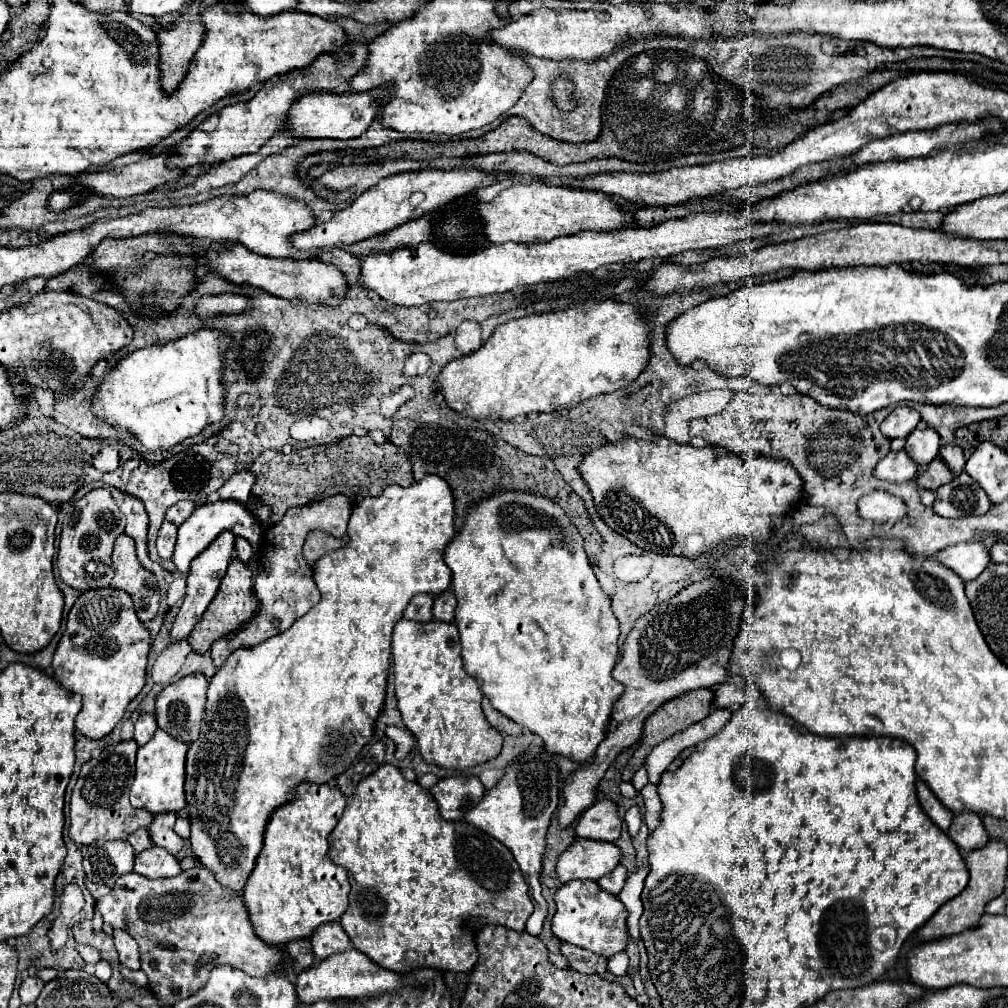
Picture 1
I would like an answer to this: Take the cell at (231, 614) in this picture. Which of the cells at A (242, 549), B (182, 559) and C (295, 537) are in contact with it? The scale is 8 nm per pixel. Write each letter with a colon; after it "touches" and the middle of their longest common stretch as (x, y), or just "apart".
A: touches (239, 559)
B: apart
C: touches (247, 620)

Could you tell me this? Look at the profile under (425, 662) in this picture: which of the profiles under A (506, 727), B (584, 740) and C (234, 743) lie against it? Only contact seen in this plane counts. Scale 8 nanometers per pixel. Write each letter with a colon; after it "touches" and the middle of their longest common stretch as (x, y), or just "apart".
A: touches (487, 720)
B: touches (462, 660)
C: touches (391, 640)

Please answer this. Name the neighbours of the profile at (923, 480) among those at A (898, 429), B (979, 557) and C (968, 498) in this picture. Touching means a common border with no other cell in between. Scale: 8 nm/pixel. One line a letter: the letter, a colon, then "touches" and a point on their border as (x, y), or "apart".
A: apart
B: apart
C: touches (944, 485)

